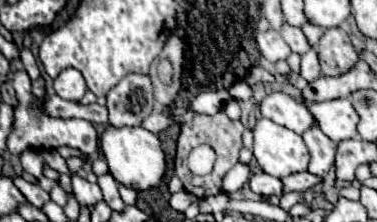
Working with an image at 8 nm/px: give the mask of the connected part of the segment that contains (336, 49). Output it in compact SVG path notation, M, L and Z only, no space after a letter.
M327 28L317 44L317 54L323 76L339 76L351 70L359 60L359 54L343 28Z

